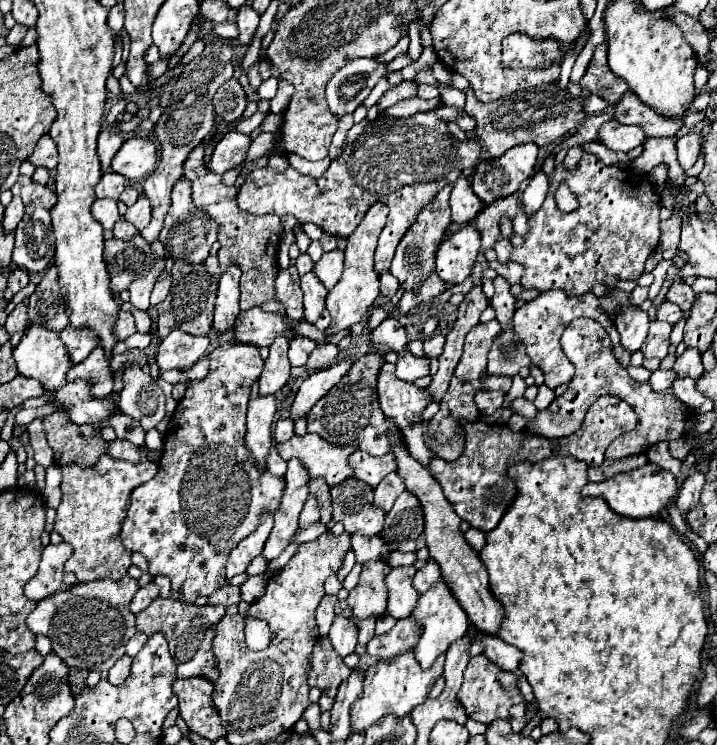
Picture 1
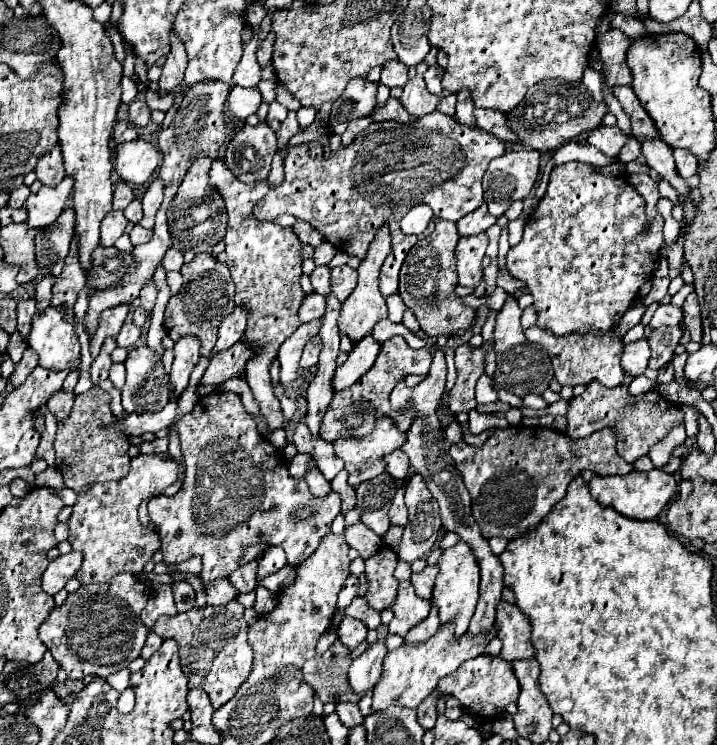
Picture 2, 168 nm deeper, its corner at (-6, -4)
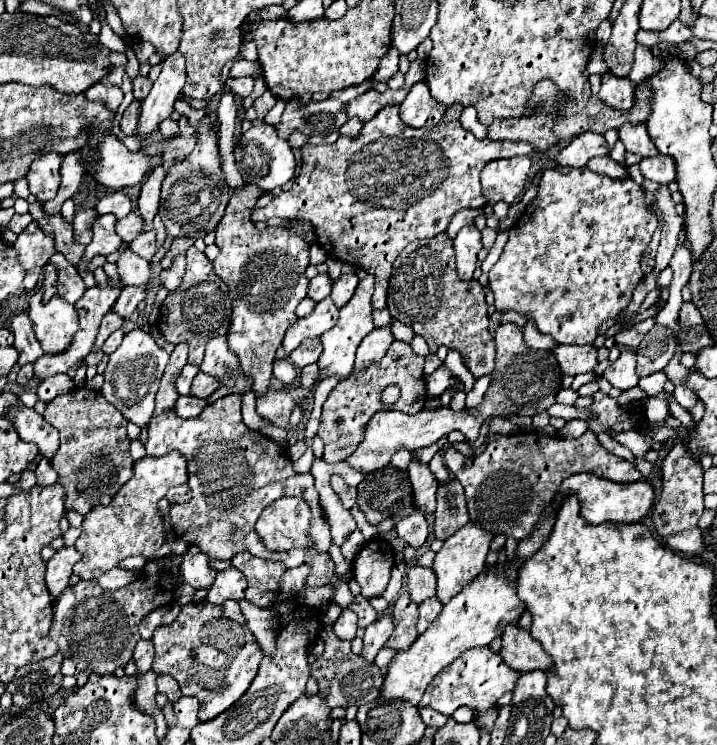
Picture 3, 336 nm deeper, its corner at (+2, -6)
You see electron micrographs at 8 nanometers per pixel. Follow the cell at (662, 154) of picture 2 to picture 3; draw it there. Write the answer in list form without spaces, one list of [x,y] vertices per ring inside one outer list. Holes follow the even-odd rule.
[[[624,124],[618,128],[618,136],[626,146],[626,152],[640,154],[642,158],[654,158],[658,156],[658,150],[654,142],[650,142],[650,136],[646,134],[644,124]]]

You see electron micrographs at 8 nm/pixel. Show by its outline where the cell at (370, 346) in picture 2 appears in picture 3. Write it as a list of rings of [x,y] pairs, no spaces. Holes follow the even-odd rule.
[[[390,326],[374,328],[358,346],[354,370],[362,370],[364,366],[376,364],[382,358],[382,354],[386,354],[392,340],[394,340],[394,336],[390,332]]]

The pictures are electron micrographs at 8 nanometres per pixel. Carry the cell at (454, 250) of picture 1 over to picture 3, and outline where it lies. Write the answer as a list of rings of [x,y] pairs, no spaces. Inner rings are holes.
[[[466,226],[454,238],[456,250],[456,270],[460,280],[472,280],[472,272],[476,268],[476,256],[482,250],[480,232],[474,226]]]

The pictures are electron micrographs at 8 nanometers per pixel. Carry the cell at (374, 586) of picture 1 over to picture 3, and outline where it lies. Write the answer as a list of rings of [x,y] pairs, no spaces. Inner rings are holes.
[[[370,540],[354,560],[354,580],[362,588],[362,596],[372,600],[384,594],[390,570],[394,566],[394,550],[384,540]]]

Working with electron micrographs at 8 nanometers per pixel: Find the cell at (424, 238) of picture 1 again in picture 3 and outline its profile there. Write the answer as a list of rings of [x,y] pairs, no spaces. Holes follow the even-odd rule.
[[[446,232],[436,234],[430,240],[414,240],[396,258],[388,288],[388,310],[392,318],[406,322],[406,326],[420,334],[428,342],[430,352],[436,352],[442,344],[460,350],[474,378],[494,370],[496,350],[488,330],[483,287],[476,280],[462,282],[456,276],[454,248]]]

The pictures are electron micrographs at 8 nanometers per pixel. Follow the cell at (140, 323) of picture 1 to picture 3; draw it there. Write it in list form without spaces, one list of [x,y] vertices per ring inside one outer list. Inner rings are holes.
[[[130,250],[118,258],[118,274],[126,286],[146,286],[150,282],[148,262]]]

